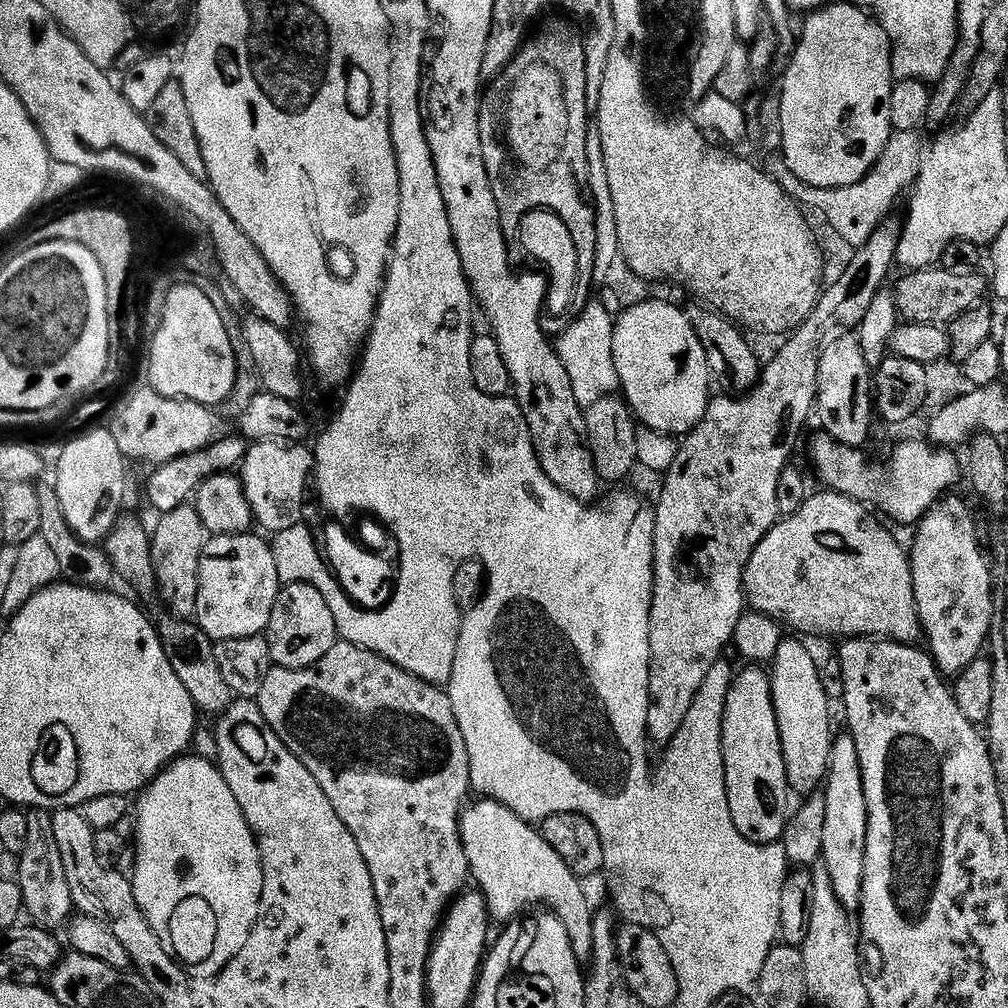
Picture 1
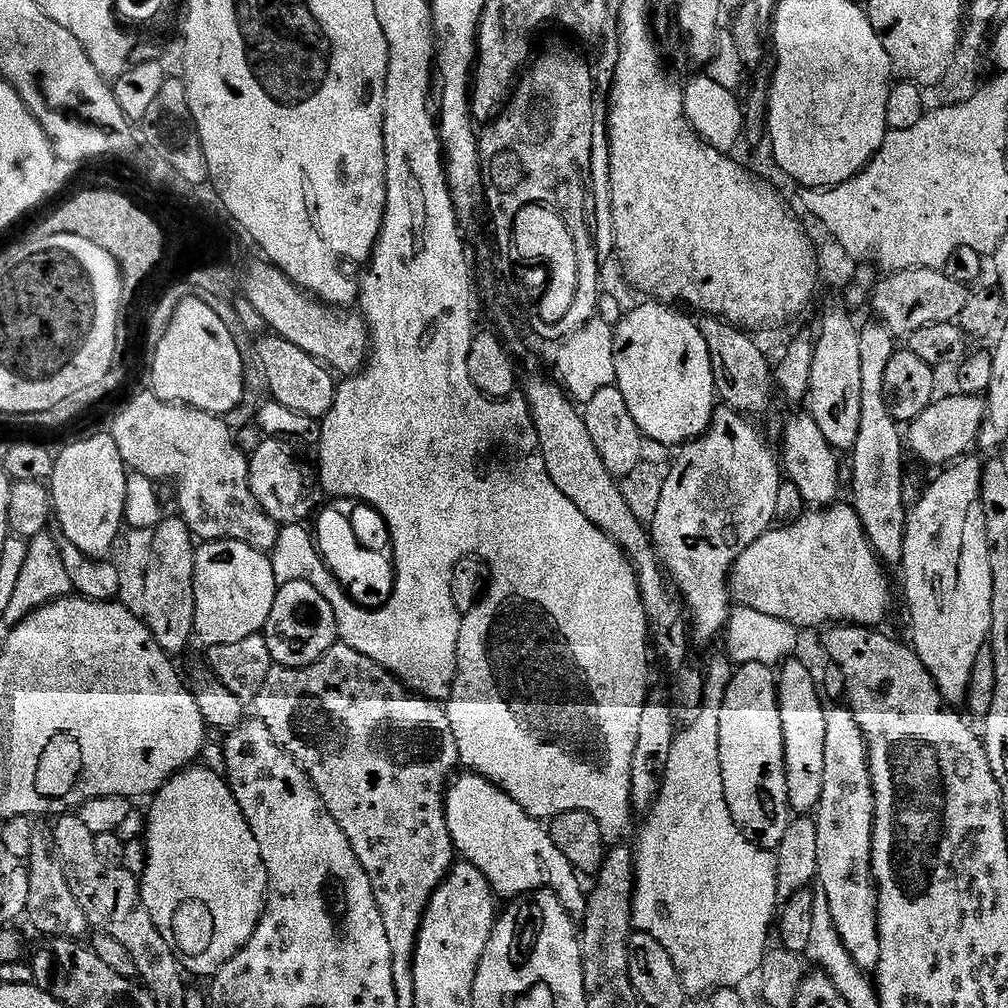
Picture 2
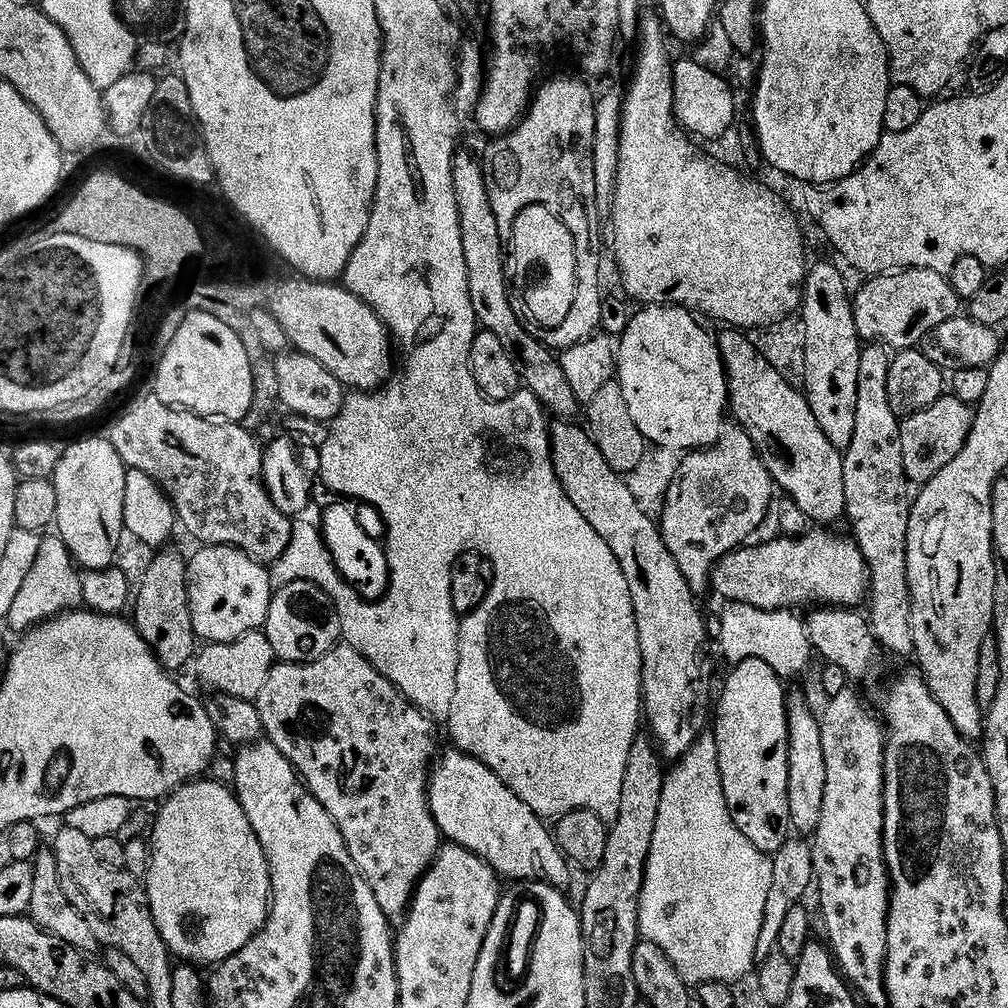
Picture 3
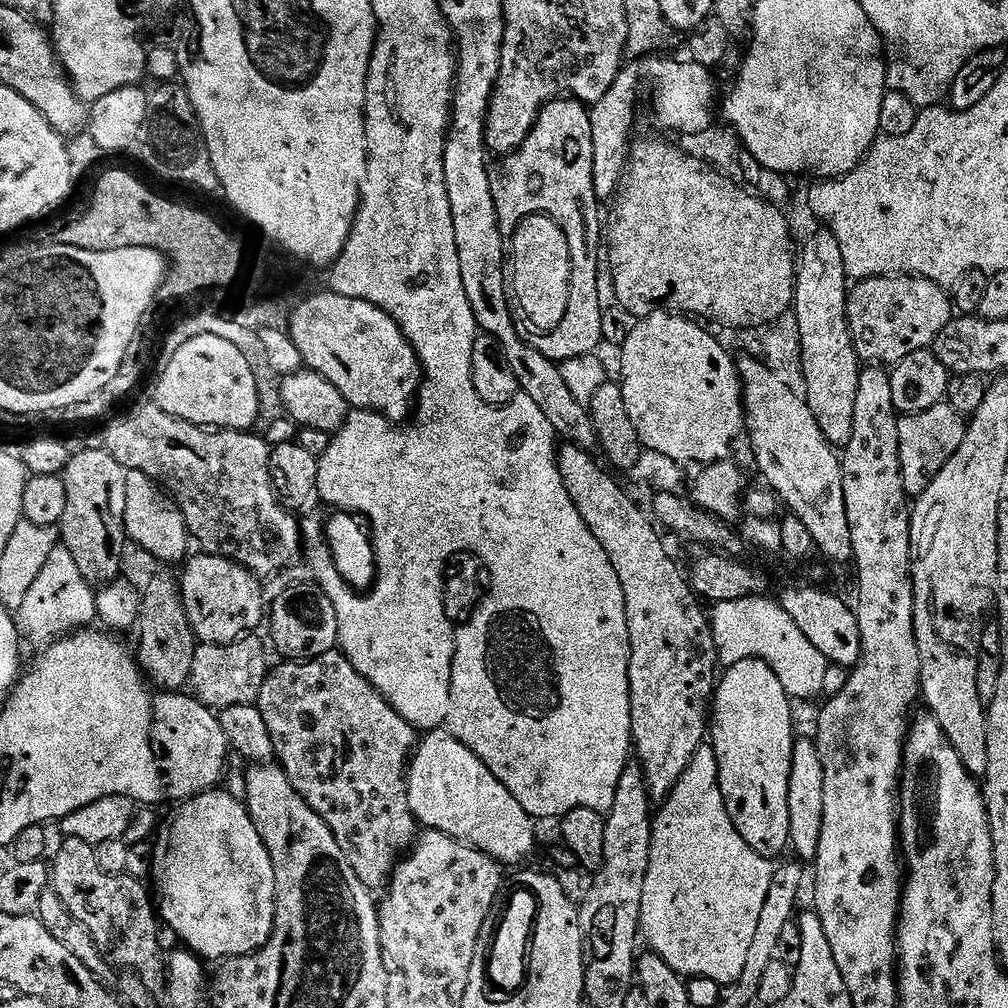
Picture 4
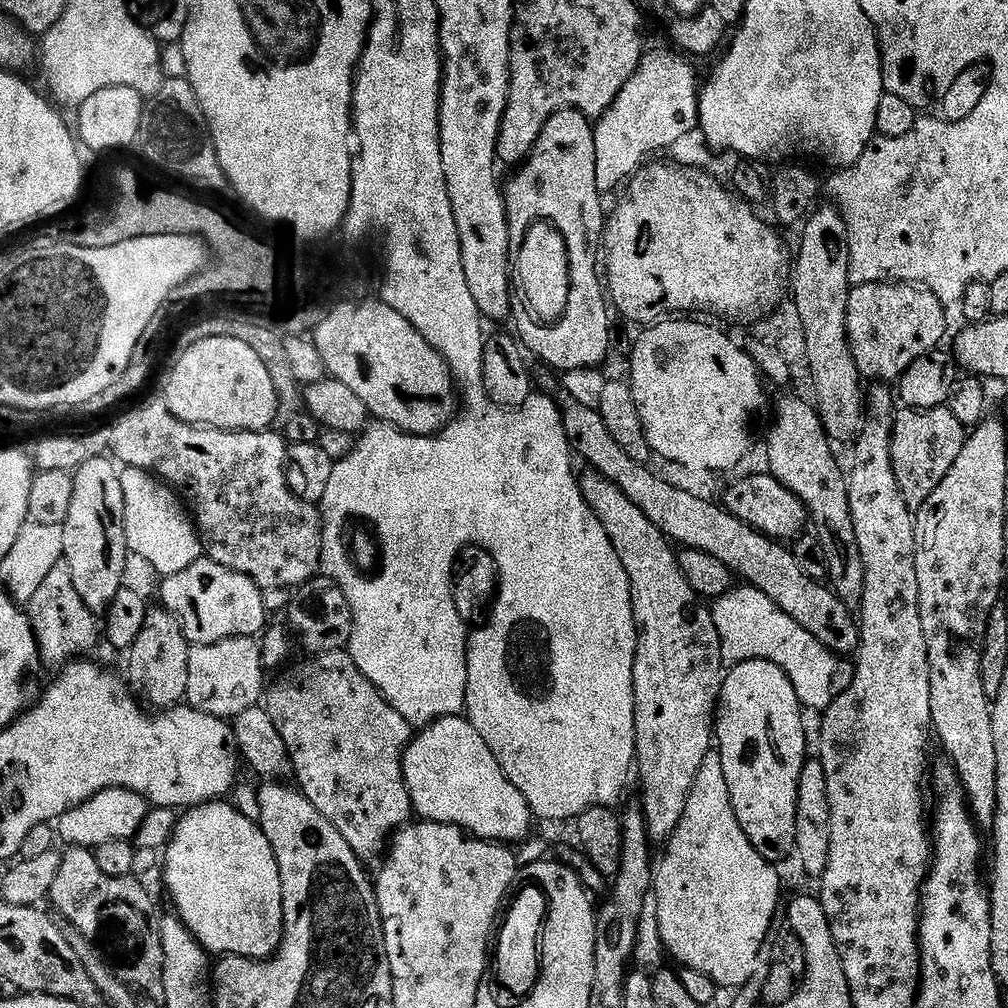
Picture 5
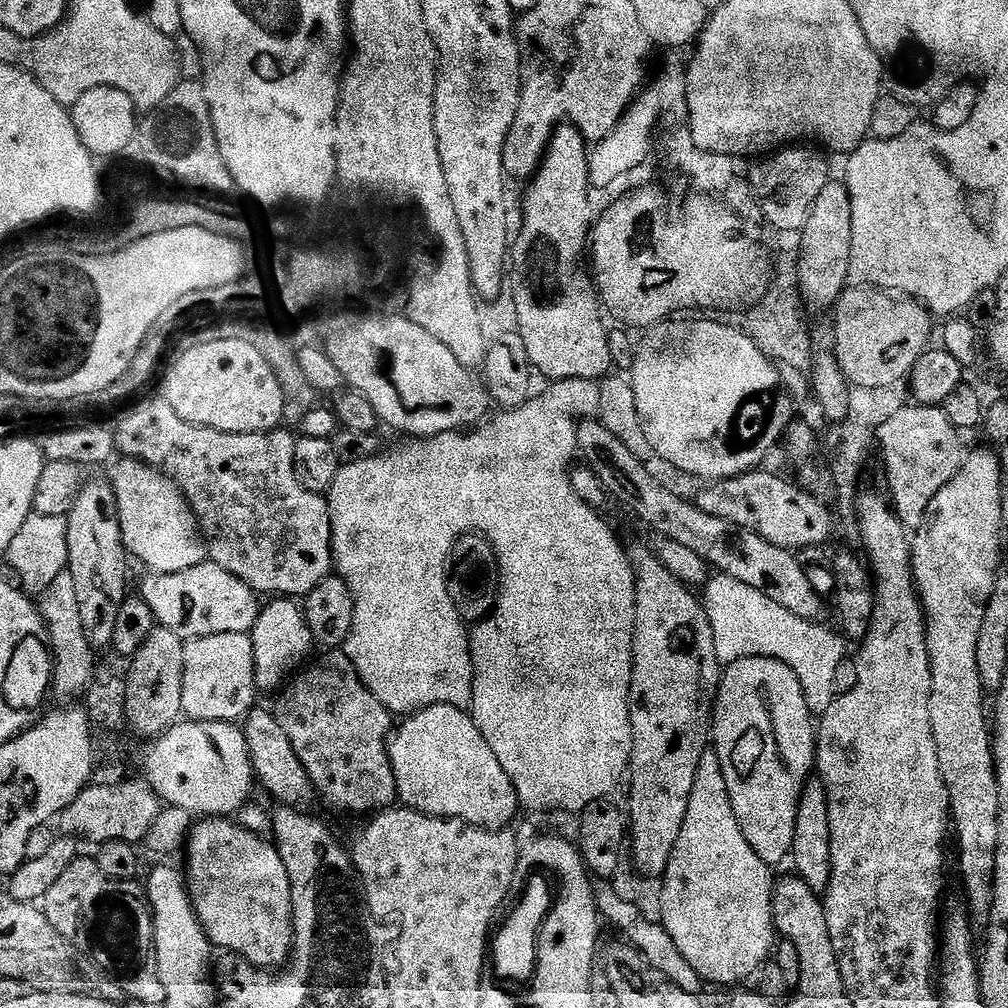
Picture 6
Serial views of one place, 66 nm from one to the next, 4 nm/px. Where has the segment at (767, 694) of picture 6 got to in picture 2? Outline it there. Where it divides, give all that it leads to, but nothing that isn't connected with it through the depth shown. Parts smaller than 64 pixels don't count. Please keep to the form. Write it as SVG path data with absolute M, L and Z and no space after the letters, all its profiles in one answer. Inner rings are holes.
M758 662L741 664L728 678L726 698L718 718L718 758L722 766L722 790L726 790L726 806L740 828L740 833L754 846L775 850L788 829L790 809L786 794L786 766L784 765L784 739L780 717L778 676L771 667Z

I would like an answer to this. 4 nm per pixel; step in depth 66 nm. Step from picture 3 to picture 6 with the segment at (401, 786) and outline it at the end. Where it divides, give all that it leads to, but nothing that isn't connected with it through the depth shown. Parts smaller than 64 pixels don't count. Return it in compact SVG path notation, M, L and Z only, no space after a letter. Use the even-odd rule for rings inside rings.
M328 650L323 654L325 656L321 660L313 659L299 673L301 676L296 681L293 679L275 697L276 721L278 726L282 726L286 738L290 738L290 746L294 746L294 754L298 754L298 762L302 762L317 797L321 796L330 807L337 808L340 812L375 814L385 811L398 800L394 770L388 757L388 741L394 728L393 713L382 702L378 702L374 694L370 694L367 686L360 681L352 659L343 650Z

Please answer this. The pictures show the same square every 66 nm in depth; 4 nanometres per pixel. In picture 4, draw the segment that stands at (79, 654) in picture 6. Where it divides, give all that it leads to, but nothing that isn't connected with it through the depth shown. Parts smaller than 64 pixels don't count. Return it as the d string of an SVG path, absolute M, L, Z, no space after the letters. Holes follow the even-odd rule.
M57 544L42 566L37 581L30 586L29 593L13 613L21 639L35 650L43 650L55 644L62 636L91 627L97 621L95 593L91 583L80 574L70 550L63 544Z

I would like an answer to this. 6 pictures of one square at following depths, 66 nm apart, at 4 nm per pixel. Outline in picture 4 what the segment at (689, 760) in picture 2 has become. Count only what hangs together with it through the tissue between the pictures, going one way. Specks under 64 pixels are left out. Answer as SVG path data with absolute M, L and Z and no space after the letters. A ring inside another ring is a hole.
M702 746L684 771L671 796L663 801L654 820L650 870L644 891L644 912L640 916L642 936L653 953L662 957L679 976L712 979L721 986L735 982L746 970L754 934L758 934L758 918L766 906L766 896L774 879L773 861L746 846L746 838L738 834L720 789L718 758L710 746Z

